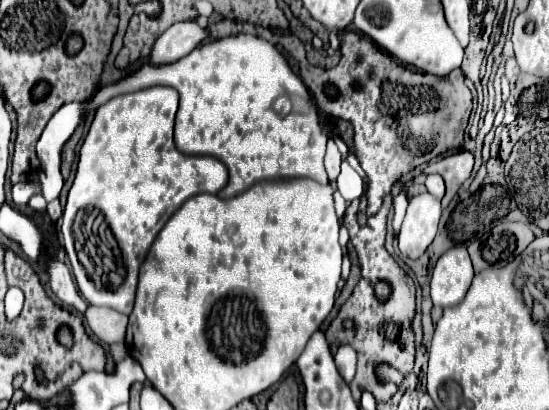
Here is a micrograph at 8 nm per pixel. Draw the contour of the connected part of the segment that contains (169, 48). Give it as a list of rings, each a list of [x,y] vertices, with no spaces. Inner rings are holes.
[[[196,21],[174,23],[154,43],[150,51],[150,65],[168,65],[186,57],[196,45],[206,39],[206,31]]]

